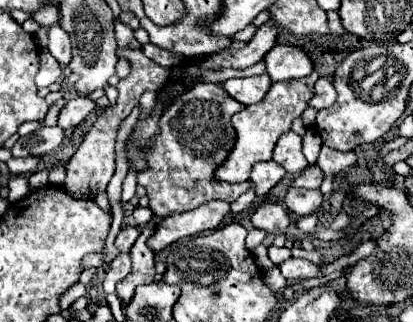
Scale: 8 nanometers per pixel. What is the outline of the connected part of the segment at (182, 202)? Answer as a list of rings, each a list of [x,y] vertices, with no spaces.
[[[196,83],[164,105],[160,131],[150,139],[152,145],[144,149],[148,167],[138,173],[138,185],[146,189],[150,209],[156,217],[192,211],[214,199],[232,203],[248,191],[248,187],[214,183],[212,179],[214,169],[228,157],[228,149],[234,145],[236,133],[230,117],[240,109],[244,109],[244,105],[234,101],[220,83]]]

